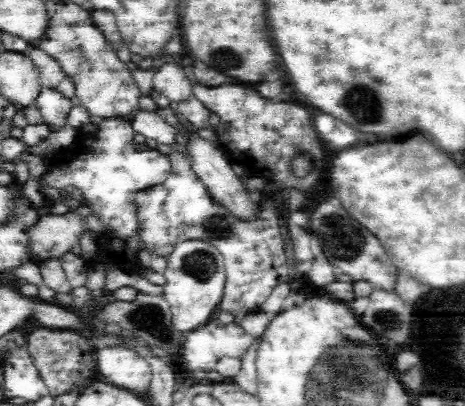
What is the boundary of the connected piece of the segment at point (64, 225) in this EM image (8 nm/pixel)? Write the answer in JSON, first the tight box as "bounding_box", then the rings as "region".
{"bounding_box":[29,210,85,264],"region":[[[53,210],[35,222],[29,234],[29,258],[31,264],[43,264],[45,260],[61,260],[71,246],[79,242],[85,224],[69,210]]]}

